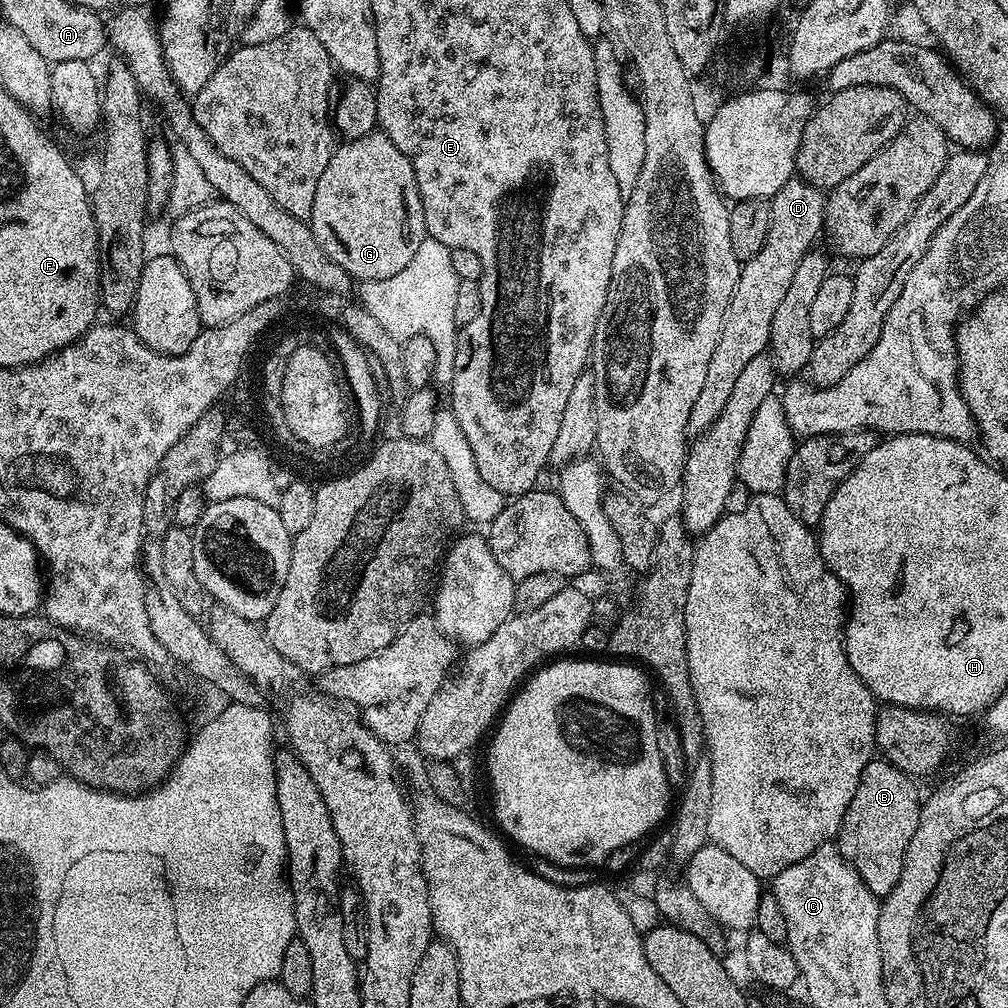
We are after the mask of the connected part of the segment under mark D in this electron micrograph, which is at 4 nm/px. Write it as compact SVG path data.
M799 178L788 180L778 194L770 197L770 230L766 234L766 242L762 242L762 250L758 250L754 258L743 261L734 294L722 318L722 330L714 346L714 354L710 354L710 366L706 366L702 391L690 409L689 437L701 436L716 421L744 367L752 359L765 355L770 342L770 326L774 326L774 314L794 279L794 270L798 270L798 262L802 262L804 255L813 251L815 244L812 243L821 239L825 199L821 189Z

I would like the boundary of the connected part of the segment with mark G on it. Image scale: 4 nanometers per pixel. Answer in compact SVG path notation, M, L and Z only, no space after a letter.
M380 130L341 143L318 178L310 223L316 244L353 281L394 278L406 270L428 230L412 160Z

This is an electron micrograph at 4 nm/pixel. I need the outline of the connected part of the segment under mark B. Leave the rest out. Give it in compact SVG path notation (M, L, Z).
M873 758L862 770L858 790L850 798L846 818L834 841L846 858L846 862L862 878L862 882L877 897L888 896L898 878L902 878L902 866L906 862L906 850L914 830L918 830L918 818L922 795L916 789L917 781L895 768L883 758Z

